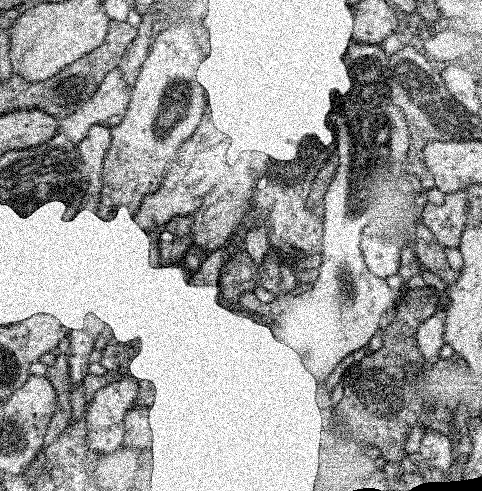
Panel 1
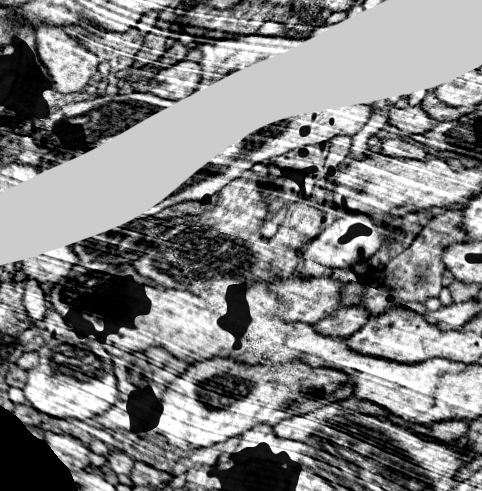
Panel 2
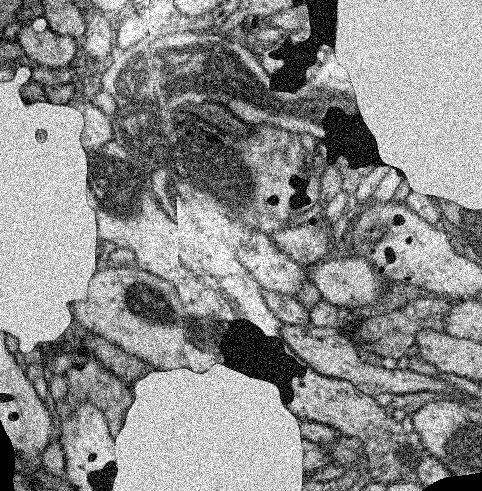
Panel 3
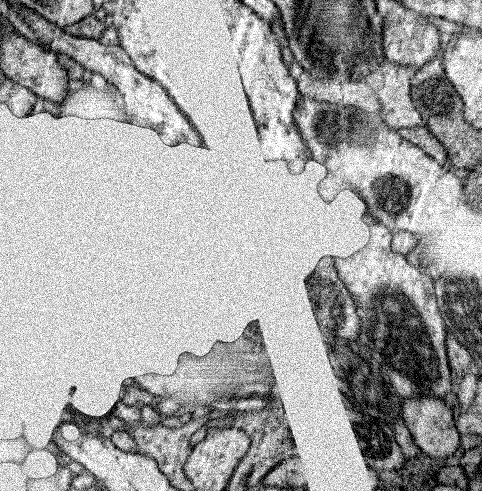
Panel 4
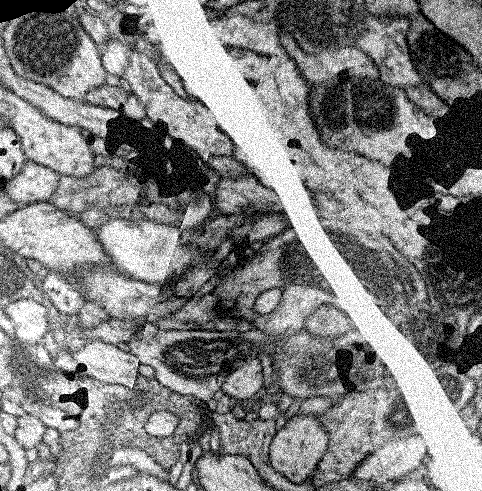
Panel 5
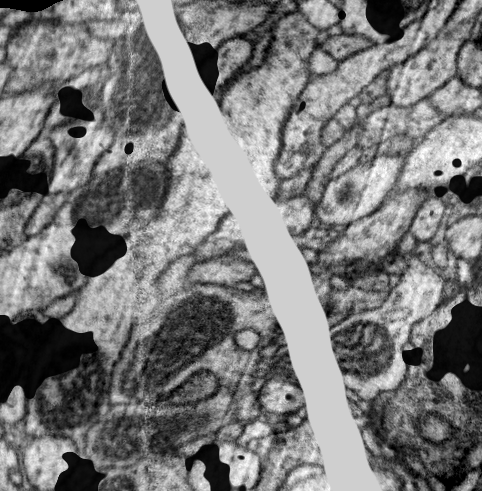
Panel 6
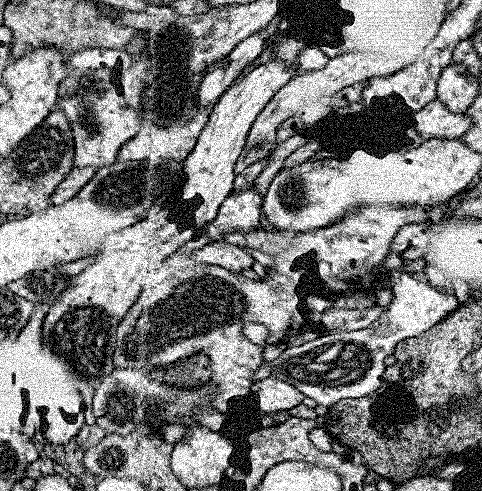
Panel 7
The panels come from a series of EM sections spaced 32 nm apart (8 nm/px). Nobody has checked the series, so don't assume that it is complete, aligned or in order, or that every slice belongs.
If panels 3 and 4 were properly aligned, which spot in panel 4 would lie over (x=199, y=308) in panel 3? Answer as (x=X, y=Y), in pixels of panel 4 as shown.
(x=347, y=148)

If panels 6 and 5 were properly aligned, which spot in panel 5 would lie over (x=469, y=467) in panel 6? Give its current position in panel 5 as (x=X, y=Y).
(x=144, y=465)

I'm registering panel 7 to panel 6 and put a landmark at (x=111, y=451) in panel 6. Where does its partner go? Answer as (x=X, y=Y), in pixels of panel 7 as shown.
(x=112, y=417)

